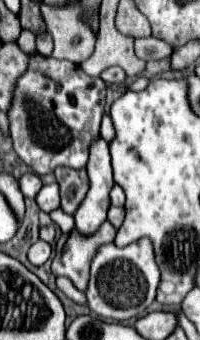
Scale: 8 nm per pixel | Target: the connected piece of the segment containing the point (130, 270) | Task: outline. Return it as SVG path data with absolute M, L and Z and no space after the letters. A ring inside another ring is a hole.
M141 238L125 248L115 244L103 244L97 248L91 260L91 280L87 288L87 306L107 320L129 320L143 314L155 300L155 290L159 286L159 266L155 260L153 244L149 238Z

